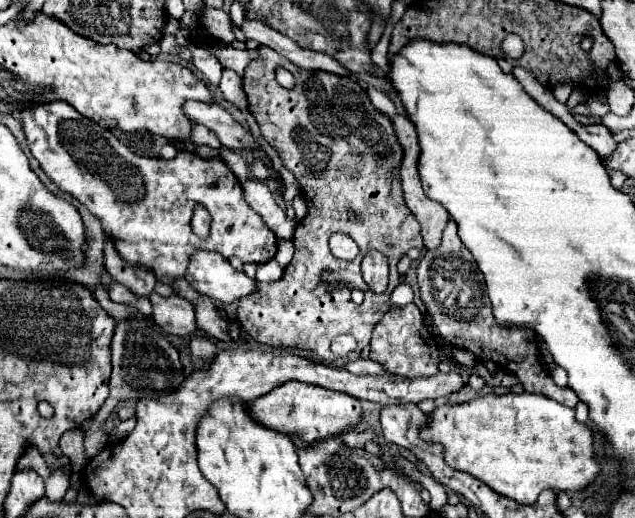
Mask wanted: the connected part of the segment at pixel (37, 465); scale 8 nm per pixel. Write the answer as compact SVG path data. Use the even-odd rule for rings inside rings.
M27 449L27 453L19 459L19 469L35 469L35 473L39 473L43 479L47 479L51 475L45 459L41 457L41 453L37 449Z

